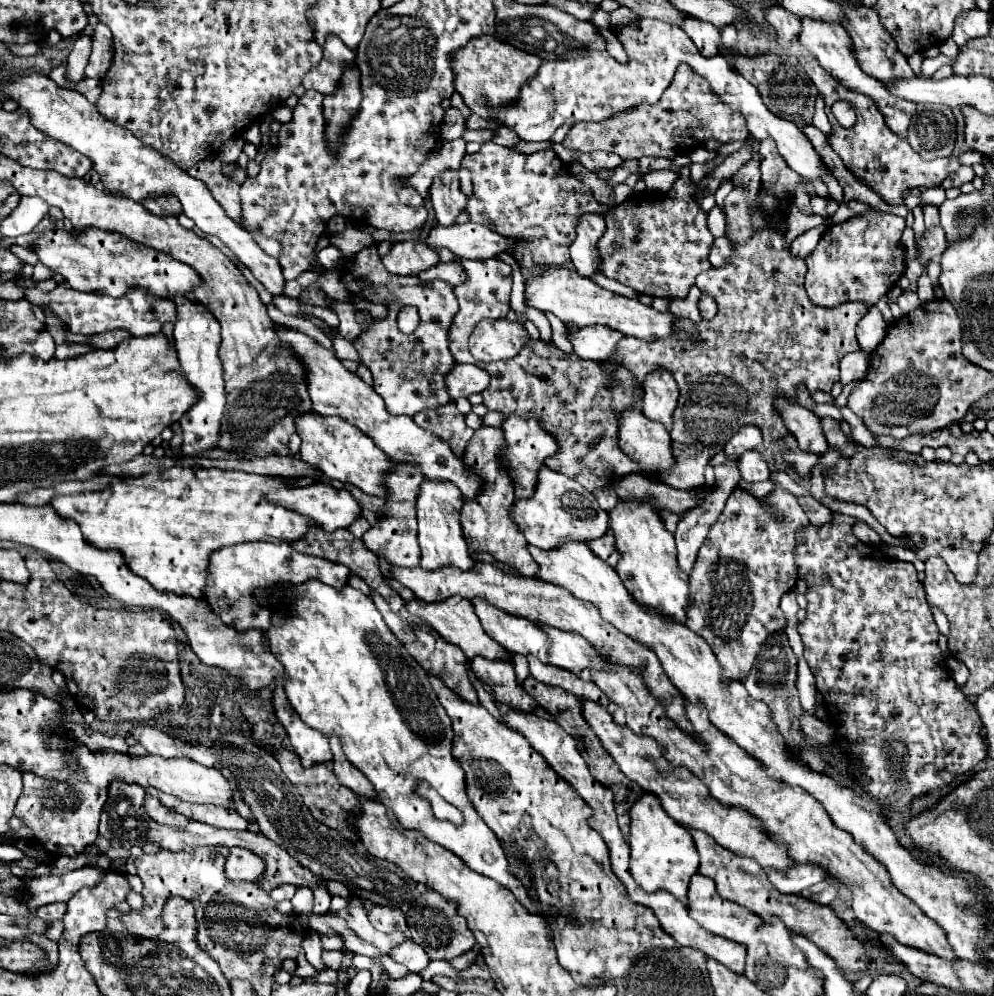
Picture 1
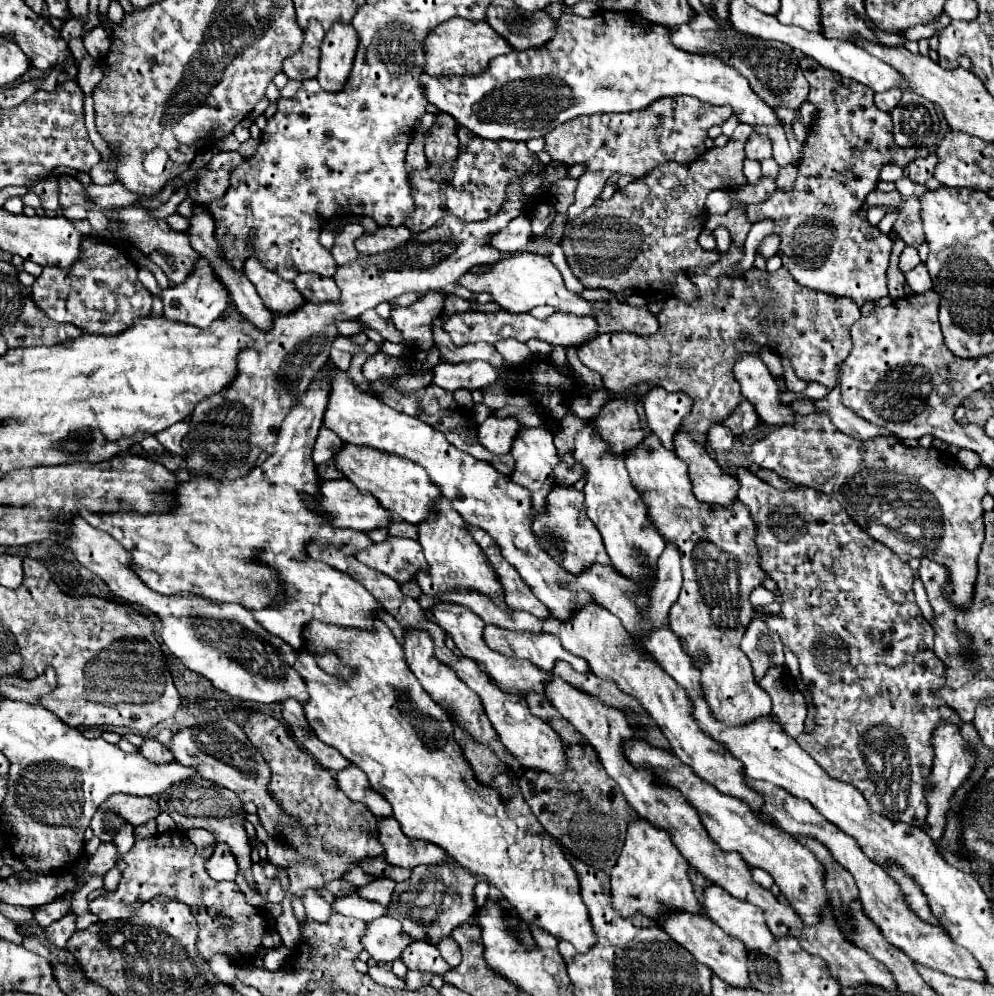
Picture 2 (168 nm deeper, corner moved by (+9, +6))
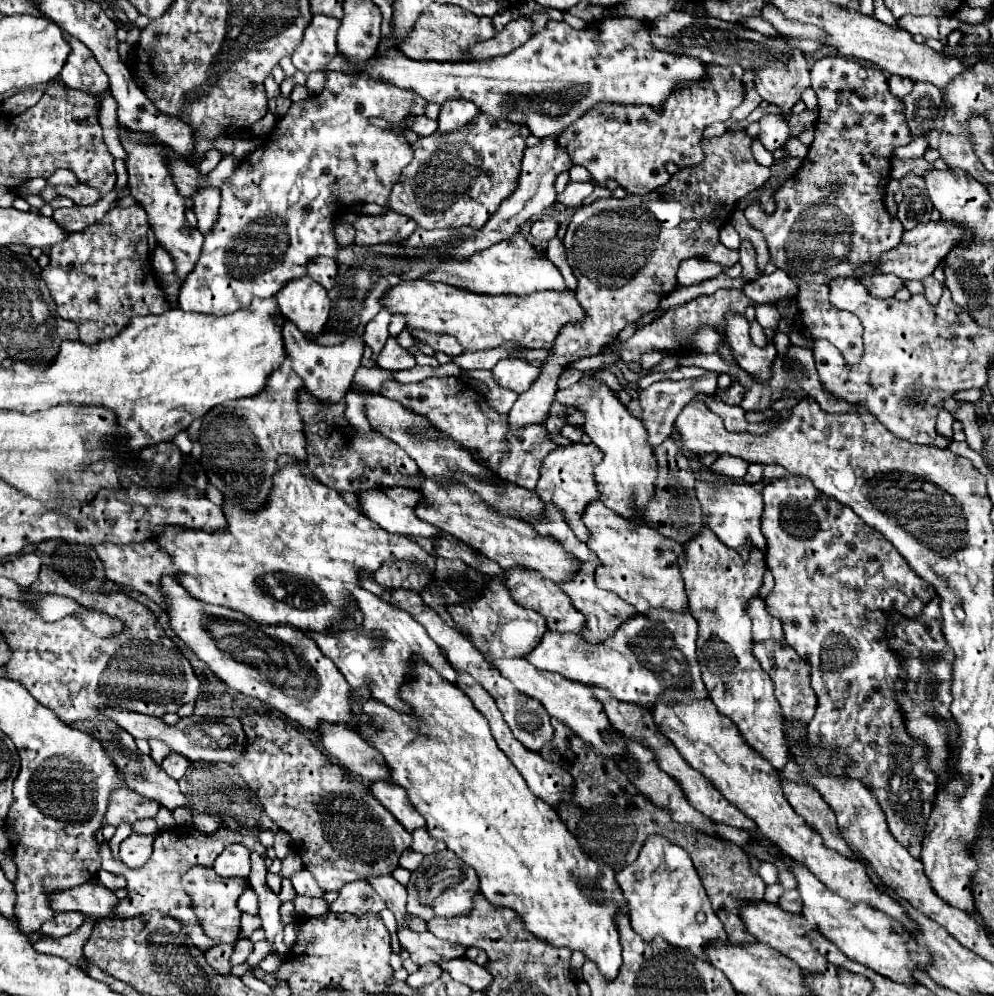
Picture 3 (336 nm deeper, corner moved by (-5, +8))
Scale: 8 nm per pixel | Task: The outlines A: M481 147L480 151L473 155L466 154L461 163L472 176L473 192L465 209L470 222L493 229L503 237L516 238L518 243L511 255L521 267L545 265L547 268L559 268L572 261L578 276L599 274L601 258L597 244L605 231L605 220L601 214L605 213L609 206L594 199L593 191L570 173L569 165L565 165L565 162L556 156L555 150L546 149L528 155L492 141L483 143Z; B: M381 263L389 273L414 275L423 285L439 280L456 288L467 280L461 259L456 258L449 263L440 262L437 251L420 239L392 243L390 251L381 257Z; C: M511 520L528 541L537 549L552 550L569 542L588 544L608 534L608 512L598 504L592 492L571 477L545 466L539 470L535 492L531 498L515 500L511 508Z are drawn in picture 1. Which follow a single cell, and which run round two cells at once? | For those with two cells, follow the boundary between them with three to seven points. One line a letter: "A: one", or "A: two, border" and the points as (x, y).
A: two, border (601, 213), (587, 211), (578, 220), (574, 230), (575, 236), (568, 248), (571, 260)
B: two, border (439, 262), (427, 268), (415, 275)
C: one

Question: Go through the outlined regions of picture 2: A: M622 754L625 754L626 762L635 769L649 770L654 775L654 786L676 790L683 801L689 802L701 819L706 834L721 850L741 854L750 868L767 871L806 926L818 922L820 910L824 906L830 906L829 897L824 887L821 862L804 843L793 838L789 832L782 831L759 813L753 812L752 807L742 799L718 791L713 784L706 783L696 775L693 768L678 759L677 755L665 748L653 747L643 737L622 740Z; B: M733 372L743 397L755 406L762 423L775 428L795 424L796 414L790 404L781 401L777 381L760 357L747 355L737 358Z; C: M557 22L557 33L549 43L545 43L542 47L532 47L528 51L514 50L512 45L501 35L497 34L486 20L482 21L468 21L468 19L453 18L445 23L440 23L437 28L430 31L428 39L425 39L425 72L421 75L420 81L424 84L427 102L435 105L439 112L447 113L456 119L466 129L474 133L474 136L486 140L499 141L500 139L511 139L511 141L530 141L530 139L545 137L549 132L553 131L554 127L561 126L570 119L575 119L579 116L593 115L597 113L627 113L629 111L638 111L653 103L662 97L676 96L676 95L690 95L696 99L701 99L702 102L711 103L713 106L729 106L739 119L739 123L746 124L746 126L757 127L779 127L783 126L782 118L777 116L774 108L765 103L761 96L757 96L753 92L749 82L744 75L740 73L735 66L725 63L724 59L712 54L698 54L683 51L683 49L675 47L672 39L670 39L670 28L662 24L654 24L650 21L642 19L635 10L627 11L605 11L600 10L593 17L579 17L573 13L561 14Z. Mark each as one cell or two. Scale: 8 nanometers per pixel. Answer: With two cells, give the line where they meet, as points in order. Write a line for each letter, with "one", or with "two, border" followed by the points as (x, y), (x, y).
A: one
B: one
C: two, border (513, 50), (498, 55), (488, 64), (486, 70), (475, 75), (434, 77), (426, 74)

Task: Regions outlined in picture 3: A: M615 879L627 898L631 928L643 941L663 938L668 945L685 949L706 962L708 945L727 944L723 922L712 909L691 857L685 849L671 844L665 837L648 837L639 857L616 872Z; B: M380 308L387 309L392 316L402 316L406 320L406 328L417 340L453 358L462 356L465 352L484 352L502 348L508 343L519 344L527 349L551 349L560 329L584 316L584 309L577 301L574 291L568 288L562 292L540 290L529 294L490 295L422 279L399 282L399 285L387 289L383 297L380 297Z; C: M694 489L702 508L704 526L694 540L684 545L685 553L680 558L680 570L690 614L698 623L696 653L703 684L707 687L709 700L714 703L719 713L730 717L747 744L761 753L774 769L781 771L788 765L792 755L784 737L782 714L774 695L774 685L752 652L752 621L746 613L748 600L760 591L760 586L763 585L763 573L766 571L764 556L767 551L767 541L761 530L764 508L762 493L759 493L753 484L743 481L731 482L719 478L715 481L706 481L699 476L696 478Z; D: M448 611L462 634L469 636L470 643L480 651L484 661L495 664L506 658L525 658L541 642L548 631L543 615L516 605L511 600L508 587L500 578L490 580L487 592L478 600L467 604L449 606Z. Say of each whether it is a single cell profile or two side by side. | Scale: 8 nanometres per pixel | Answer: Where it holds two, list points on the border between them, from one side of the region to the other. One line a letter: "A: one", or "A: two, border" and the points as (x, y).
A: one
B: two, border (412, 332), (422, 331), (425, 334), (434, 332), (451, 335), (465, 351)
C: two, border (704, 526), (744, 560), (749, 558), (749, 552), (753, 547), (764, 554)
D: one

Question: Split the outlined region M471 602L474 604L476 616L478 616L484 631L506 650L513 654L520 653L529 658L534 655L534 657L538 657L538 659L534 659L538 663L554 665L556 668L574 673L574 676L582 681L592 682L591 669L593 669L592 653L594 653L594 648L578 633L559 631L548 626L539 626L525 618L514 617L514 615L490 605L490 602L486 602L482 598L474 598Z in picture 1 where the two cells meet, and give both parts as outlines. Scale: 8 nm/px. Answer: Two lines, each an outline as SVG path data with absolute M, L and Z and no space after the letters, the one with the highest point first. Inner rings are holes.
M474 598L476 616L489 637L513 654L520 653L541 664L549 664L549 642L542 626L525 618L514 617L482 598Z
M542 626L549 642L549 664L574 673L582 681L592 682L594 648L578 633L567 633Z

